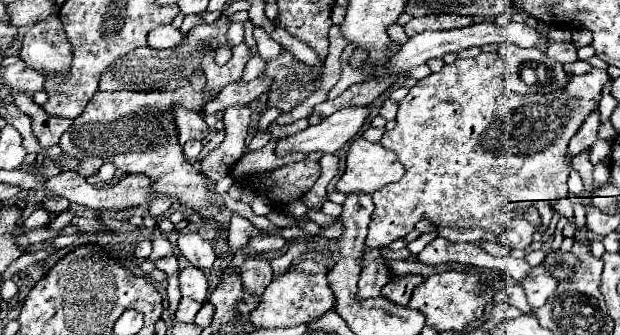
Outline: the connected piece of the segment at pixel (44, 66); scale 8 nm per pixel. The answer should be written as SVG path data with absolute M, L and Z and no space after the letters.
M50 17L32 25L24 35L20 57L44 75L66 73L72 59L72 45L62 31L62 21Z

